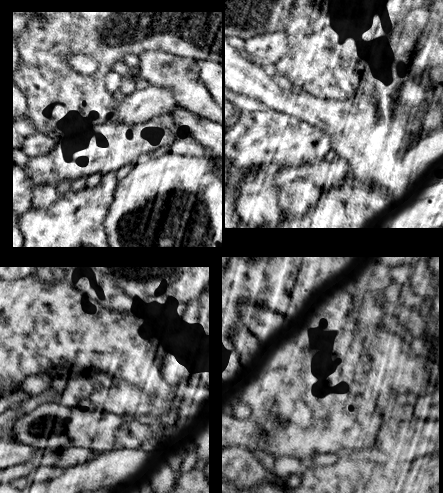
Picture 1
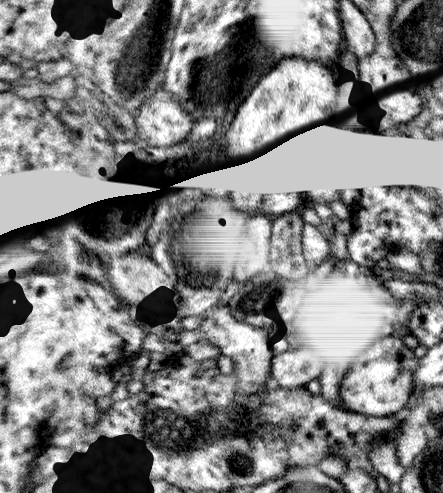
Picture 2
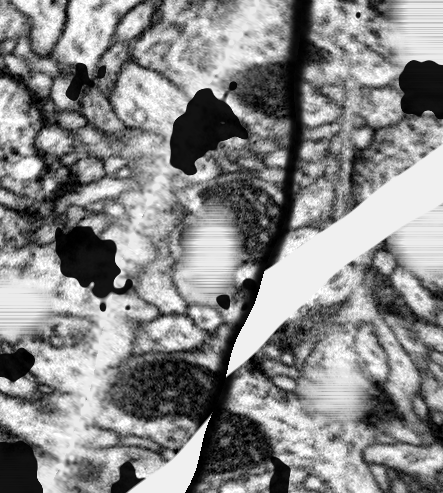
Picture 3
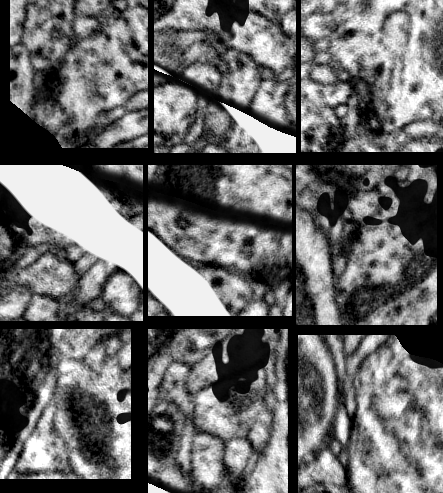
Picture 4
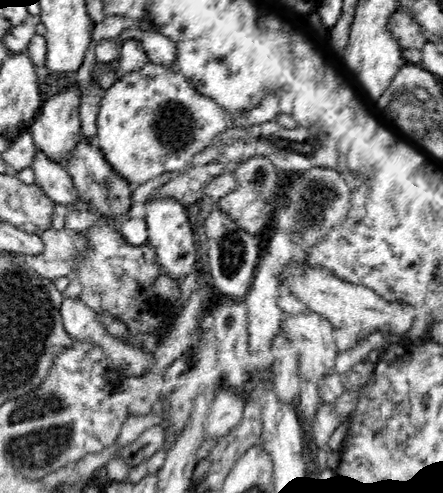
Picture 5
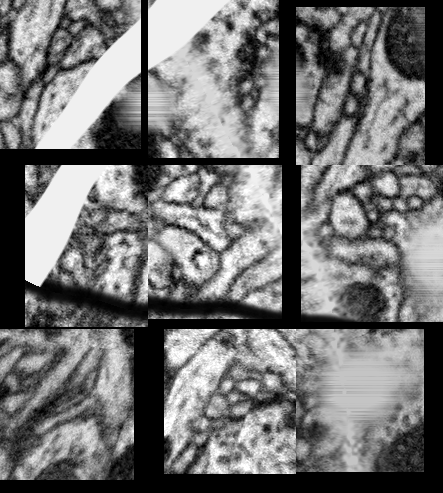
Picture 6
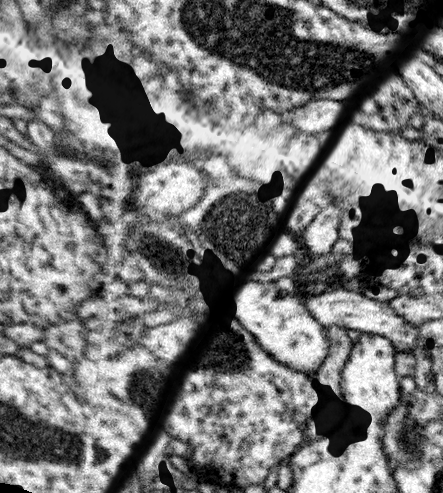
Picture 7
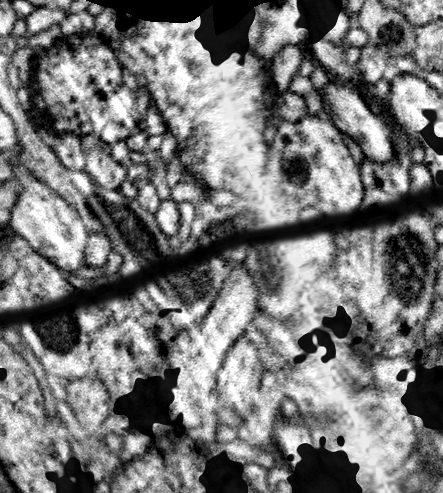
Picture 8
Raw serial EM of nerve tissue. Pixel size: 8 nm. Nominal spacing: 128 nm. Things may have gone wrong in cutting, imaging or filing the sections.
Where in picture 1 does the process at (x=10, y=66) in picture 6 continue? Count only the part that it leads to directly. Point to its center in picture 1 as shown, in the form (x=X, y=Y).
(x=141, y=104)

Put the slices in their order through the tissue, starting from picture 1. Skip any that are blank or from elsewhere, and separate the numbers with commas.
1, 6, 5, 8, 3, 7, 2, 4

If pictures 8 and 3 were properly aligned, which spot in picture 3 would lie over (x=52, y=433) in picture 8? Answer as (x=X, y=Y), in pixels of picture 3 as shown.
(x=351, y=62)

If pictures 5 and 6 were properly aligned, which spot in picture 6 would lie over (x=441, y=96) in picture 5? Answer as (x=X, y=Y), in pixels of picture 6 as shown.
(x=438, y=212)

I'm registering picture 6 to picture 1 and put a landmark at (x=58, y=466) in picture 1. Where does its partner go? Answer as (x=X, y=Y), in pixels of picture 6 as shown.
(x=332, y=59)

